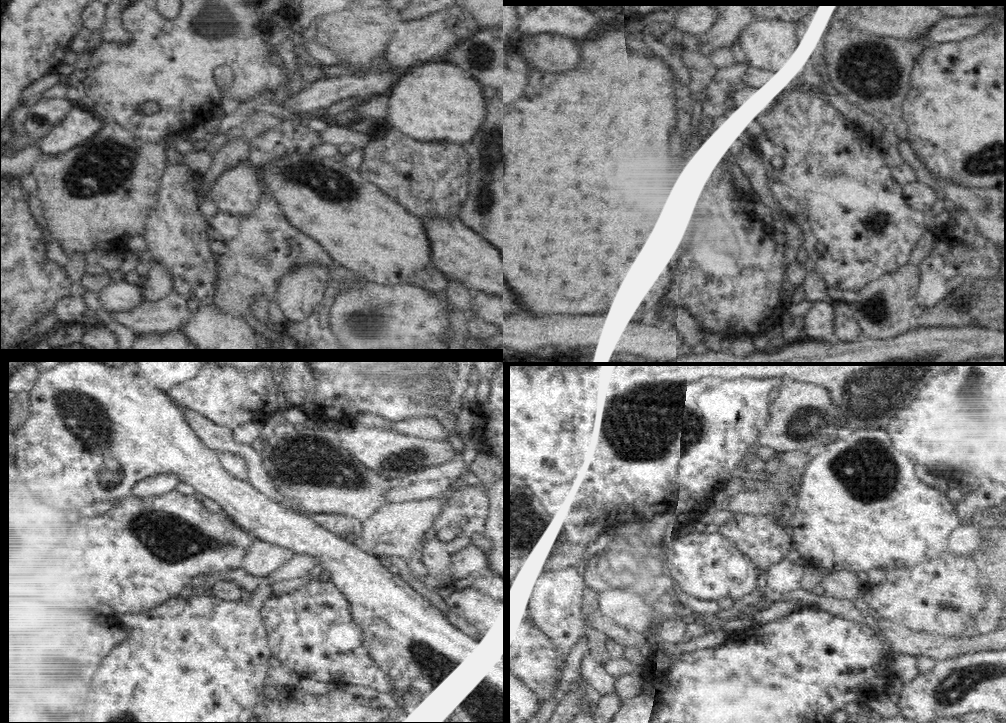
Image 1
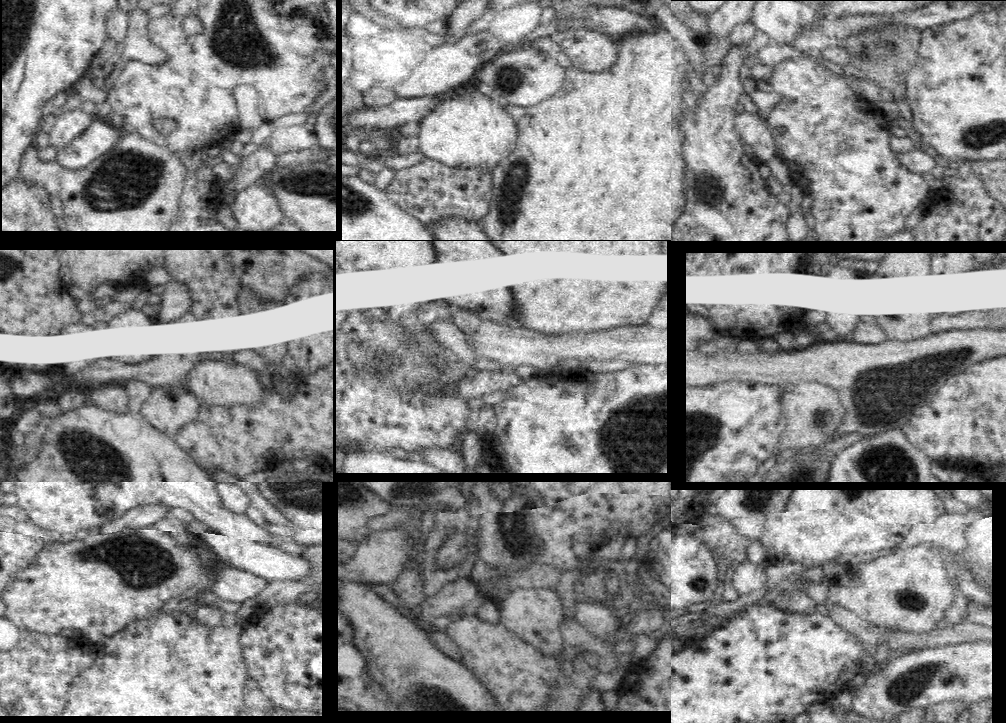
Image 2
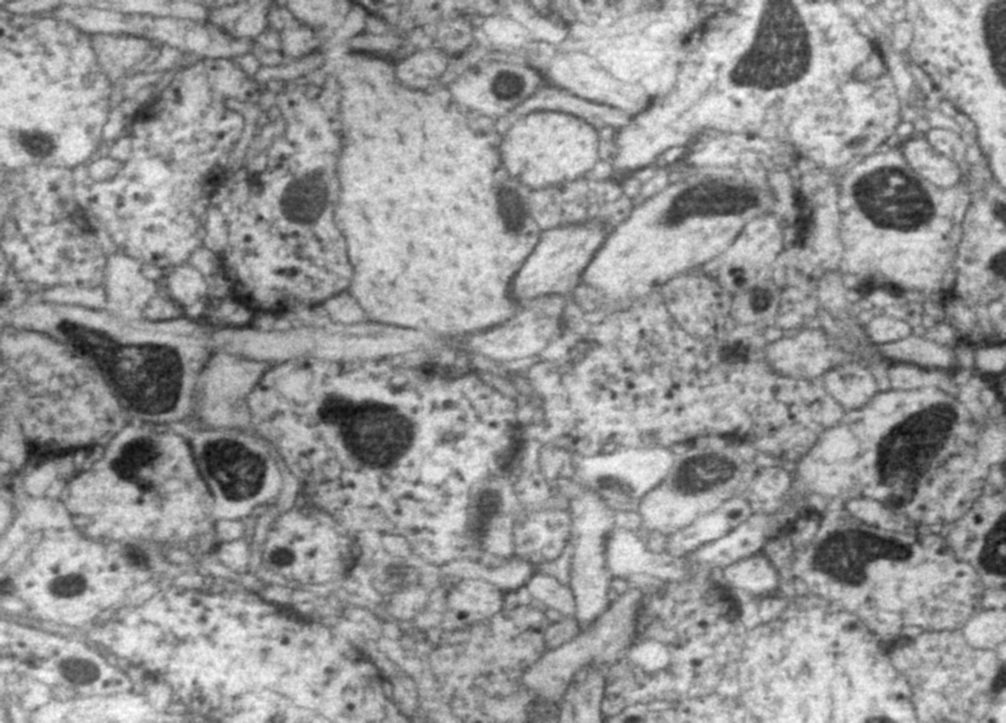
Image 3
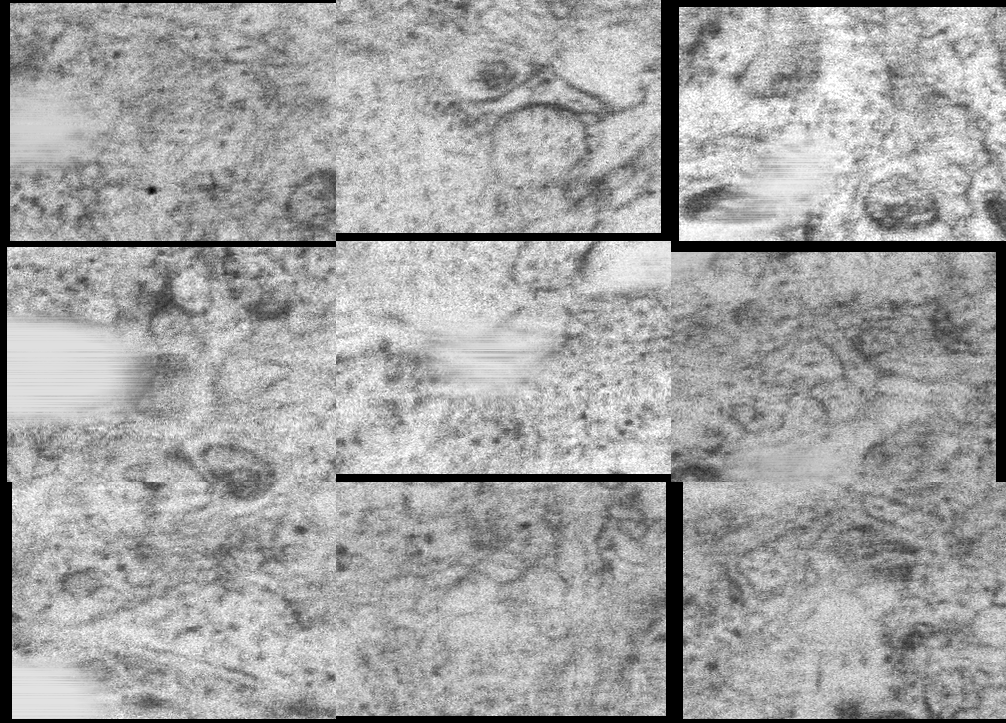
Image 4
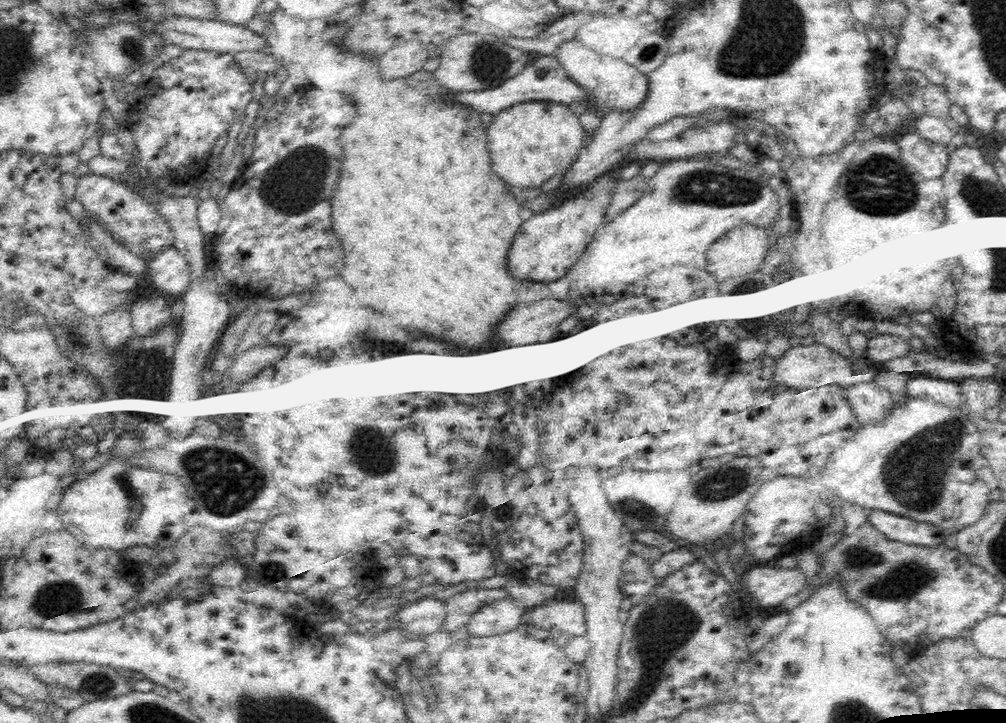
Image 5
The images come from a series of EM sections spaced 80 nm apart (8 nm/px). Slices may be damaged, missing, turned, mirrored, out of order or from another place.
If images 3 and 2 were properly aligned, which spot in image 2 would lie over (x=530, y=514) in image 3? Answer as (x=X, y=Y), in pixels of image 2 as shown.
(x=468, y=521)

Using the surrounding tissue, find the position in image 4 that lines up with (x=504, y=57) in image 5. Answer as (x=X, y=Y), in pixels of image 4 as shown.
(x=507, y=65)

